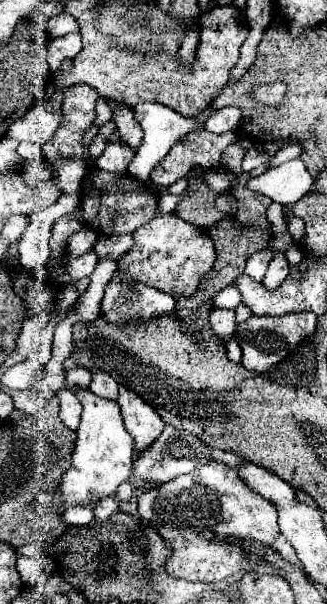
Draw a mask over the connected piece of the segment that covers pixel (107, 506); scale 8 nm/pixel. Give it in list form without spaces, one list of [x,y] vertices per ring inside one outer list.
[[[105,497],[103,501],[99,501],[99,503],[95,505],[93,513],[95,513],[97,519],[107,519],[107,517],[113,515],[117,509],[119,509],[119,499],[117,499],[117,497]]]

